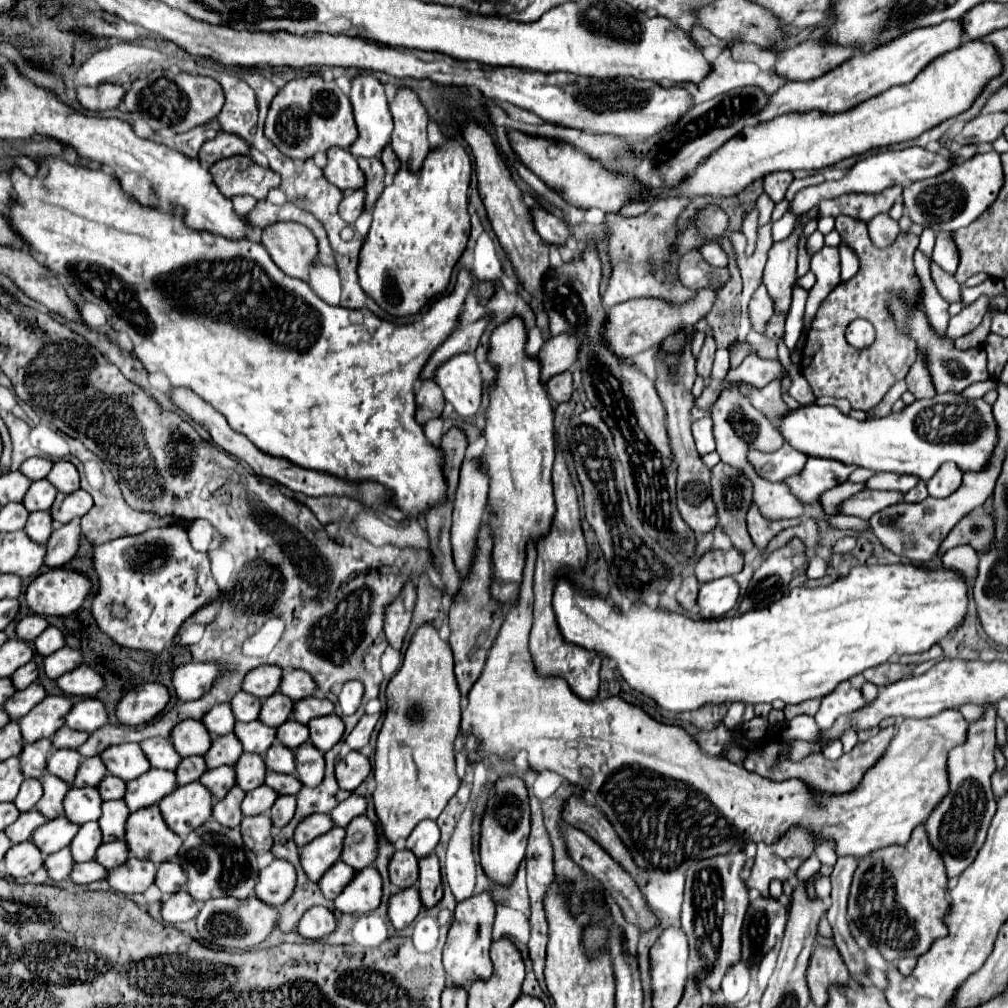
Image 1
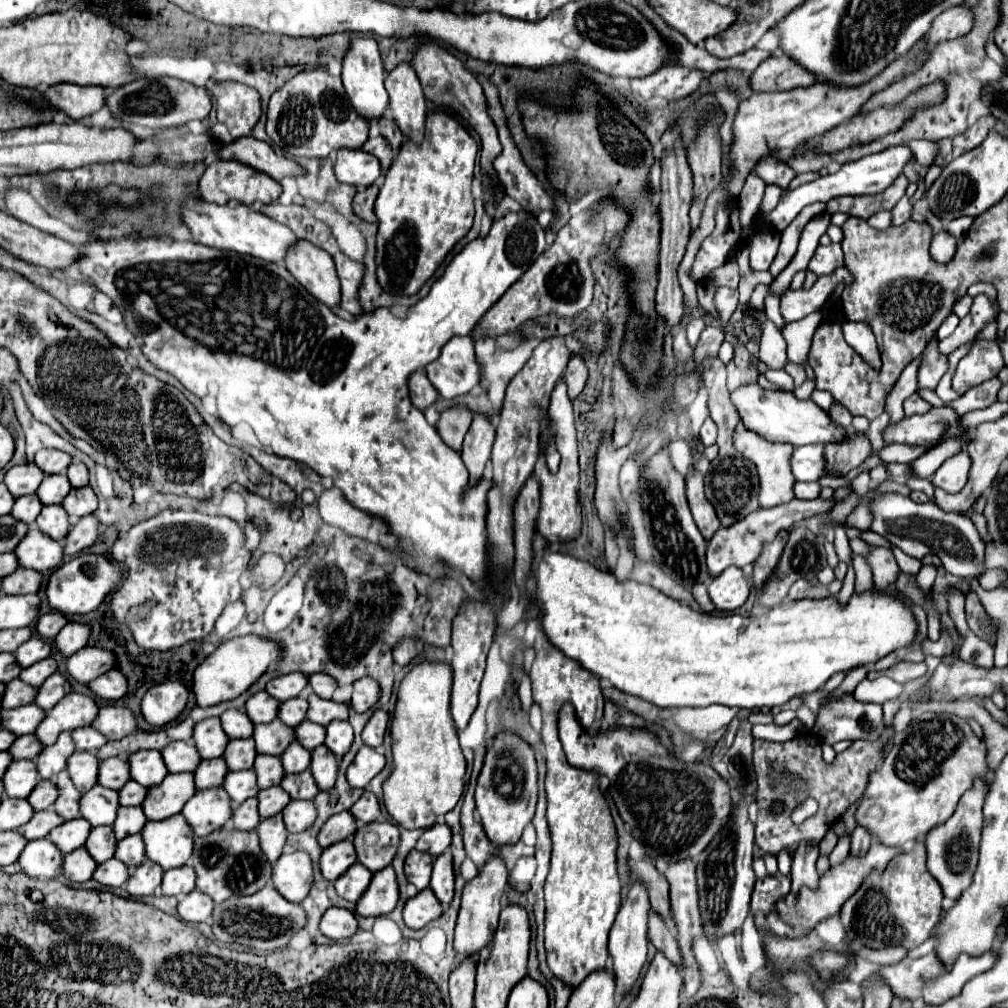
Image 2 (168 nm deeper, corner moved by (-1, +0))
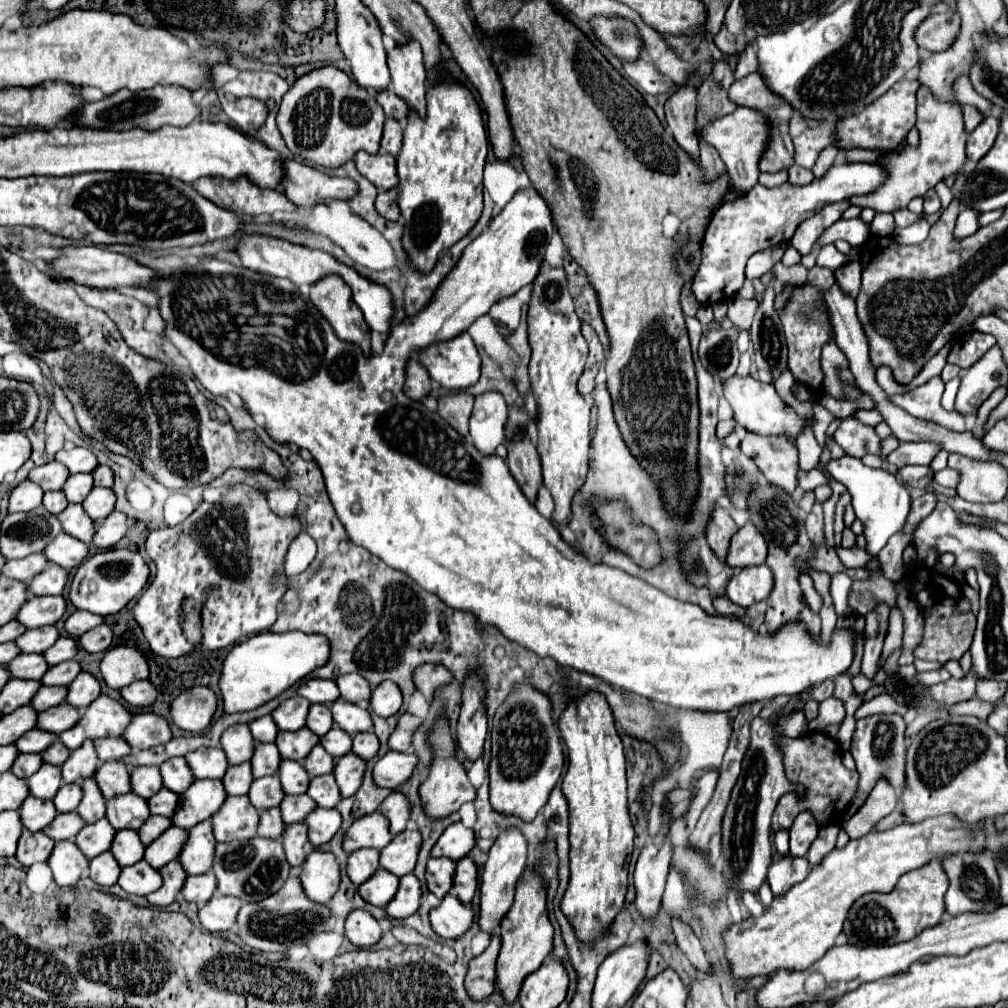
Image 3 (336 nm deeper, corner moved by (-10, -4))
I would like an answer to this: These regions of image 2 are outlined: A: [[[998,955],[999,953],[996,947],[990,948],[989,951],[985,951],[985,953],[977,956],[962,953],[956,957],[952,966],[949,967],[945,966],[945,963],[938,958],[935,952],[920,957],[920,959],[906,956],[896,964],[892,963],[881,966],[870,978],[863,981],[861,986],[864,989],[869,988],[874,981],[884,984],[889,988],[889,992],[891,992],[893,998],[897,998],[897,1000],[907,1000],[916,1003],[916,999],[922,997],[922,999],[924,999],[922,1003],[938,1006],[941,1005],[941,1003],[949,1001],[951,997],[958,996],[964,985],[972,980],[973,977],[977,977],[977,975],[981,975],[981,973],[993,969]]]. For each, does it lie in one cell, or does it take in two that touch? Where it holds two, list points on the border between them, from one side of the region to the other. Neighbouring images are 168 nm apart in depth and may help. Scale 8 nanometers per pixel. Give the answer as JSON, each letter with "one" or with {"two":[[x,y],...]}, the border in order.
{"A":"one"}

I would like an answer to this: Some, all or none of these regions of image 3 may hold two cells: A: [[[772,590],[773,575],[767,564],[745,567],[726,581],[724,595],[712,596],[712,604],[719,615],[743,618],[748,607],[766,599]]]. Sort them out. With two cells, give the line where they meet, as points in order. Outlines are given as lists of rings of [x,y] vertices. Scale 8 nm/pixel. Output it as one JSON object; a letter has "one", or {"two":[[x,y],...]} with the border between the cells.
{"A":{"two":[[724,595],[735,603],[746,610]]}}

